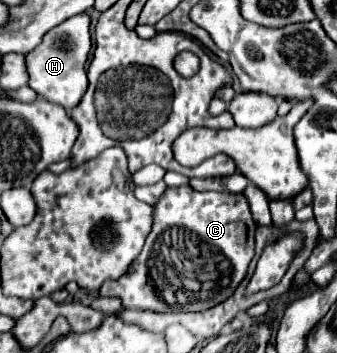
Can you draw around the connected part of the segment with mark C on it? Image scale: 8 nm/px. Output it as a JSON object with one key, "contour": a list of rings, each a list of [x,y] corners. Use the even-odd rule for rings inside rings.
{"contour":[[[190,185],[168,187],[166,193],[160,197],[160,201],[154,205],[154,225],[150,235],[146,237],[146,245],[142,253],[130,265],[124,277],[114,281],[104,281],[100,287],[100,295],[120,297],[122,305],[128,309],[150,309],[158,313],[206,311],[226,301],[246,277],[248,263],[254,255],[254,231],[256,231],[256,223],[252,219],[252,213],[244,195],[200,193],[200,191],[194,191]]]}

